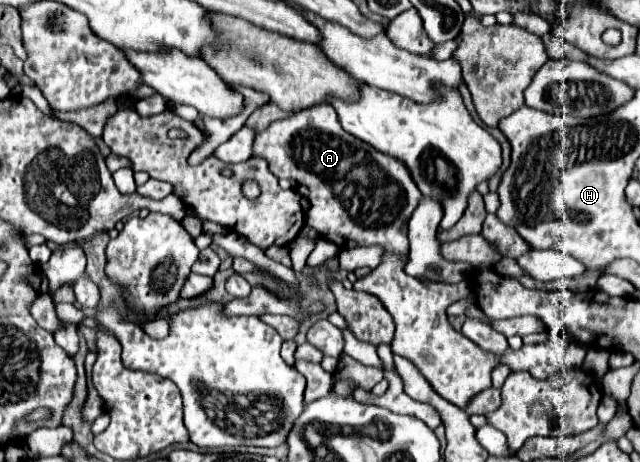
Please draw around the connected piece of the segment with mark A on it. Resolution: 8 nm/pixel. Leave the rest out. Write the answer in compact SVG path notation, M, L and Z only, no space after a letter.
M330 104L312 106L272 122L272 126L256 136L252 156L264 158L274 176L290 180L292 188L310 202L305 224L320 236L331 241L336 239L332 242L339 248L376 244L386 248L382 262L368 276L356 280L354 288L380 298L396 324L396 334L390 344L392 352L408 358L442 398L464 408L472 396L492 385L490 373L500 363L510 366L512 372L527 371L537 380L564 370L562 358L566 348L580 344L573 336L560 336L545 327L541 333L529 335L531 339L540 339L539 342L524 343L520 350L508 348L504 355L494 356L480 350L450 326L446 308L468 296L470 280L462 280L458 286L442 286L426 284L404 272L408 262L406 222L418 206L418 188L402 162L380 154L342 130L338 114Z

